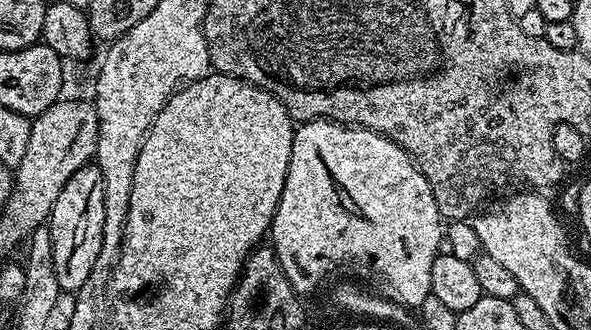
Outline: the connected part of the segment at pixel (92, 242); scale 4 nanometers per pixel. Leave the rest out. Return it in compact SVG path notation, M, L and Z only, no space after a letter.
M95 165L78 169L78 173L74 173L74 177L70 177L70 181L62 187L62 193L58 193L58 201L54 201L54 209L48 216L46 226L52 238L54 273L58 277L61 292L80 291L82 285L86 285L86 277L90 277L90 269L94 269L94 261L98 261L98 253L102 249L105 201L102 173Z

